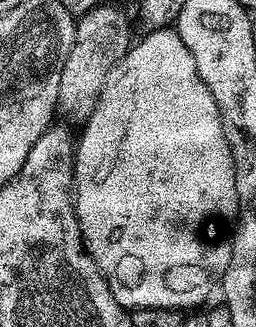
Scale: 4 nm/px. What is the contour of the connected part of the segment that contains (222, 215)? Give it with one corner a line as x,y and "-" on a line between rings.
174,29
152,30
142,38
137,38
129,46
128,51
110,69
106,77
106,85
96,102
94,113
83,124
80,141
74,147
74,202
76,216
80,222
80,232
88,253
98,265
100,274
108,282
110,293
125,309
138,307
175,307
192,309
212,291
212,286
219,284
224,278
232,256
232,237
230,228
237,218
240,202
236,192
236,166
228,138
224,132
224,123
220,120
218,105
211,96
210,89
202,81
198,69
194,65
194,57
190,49
182,41
182,37

